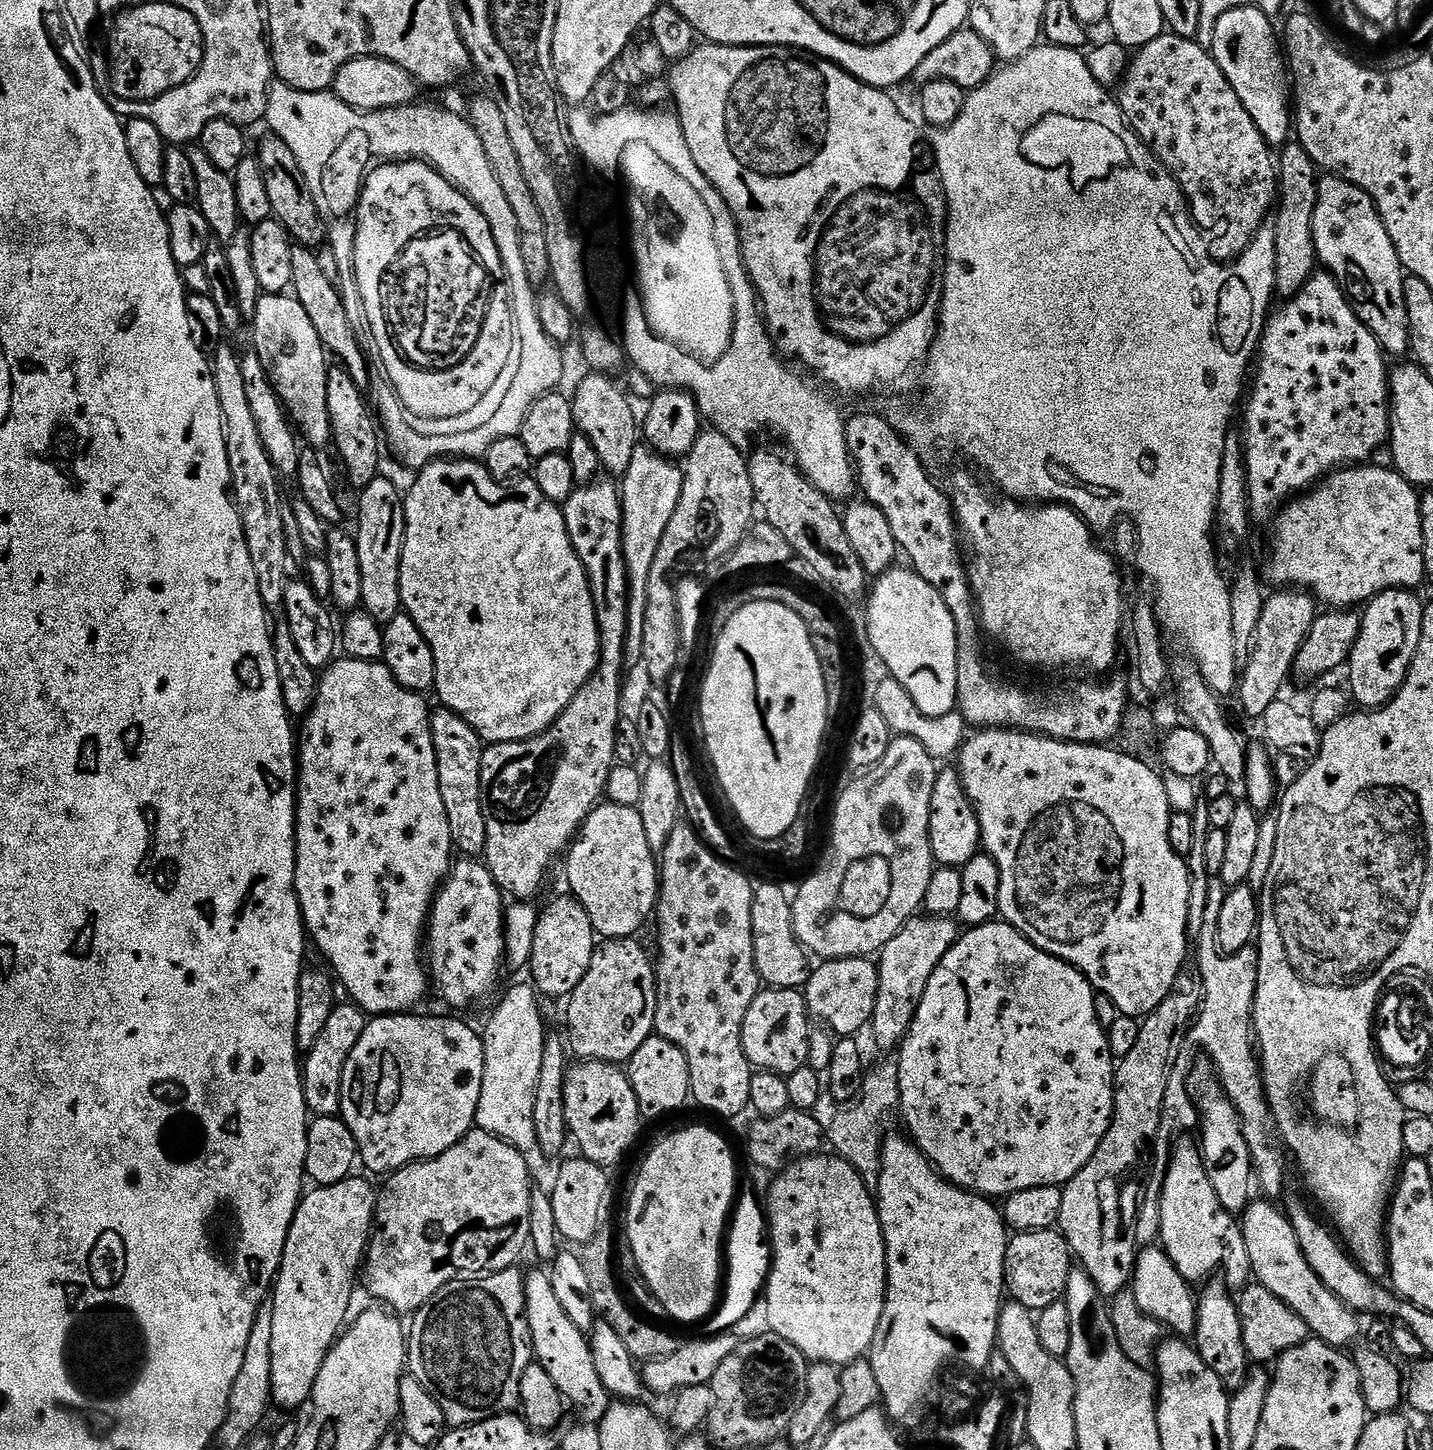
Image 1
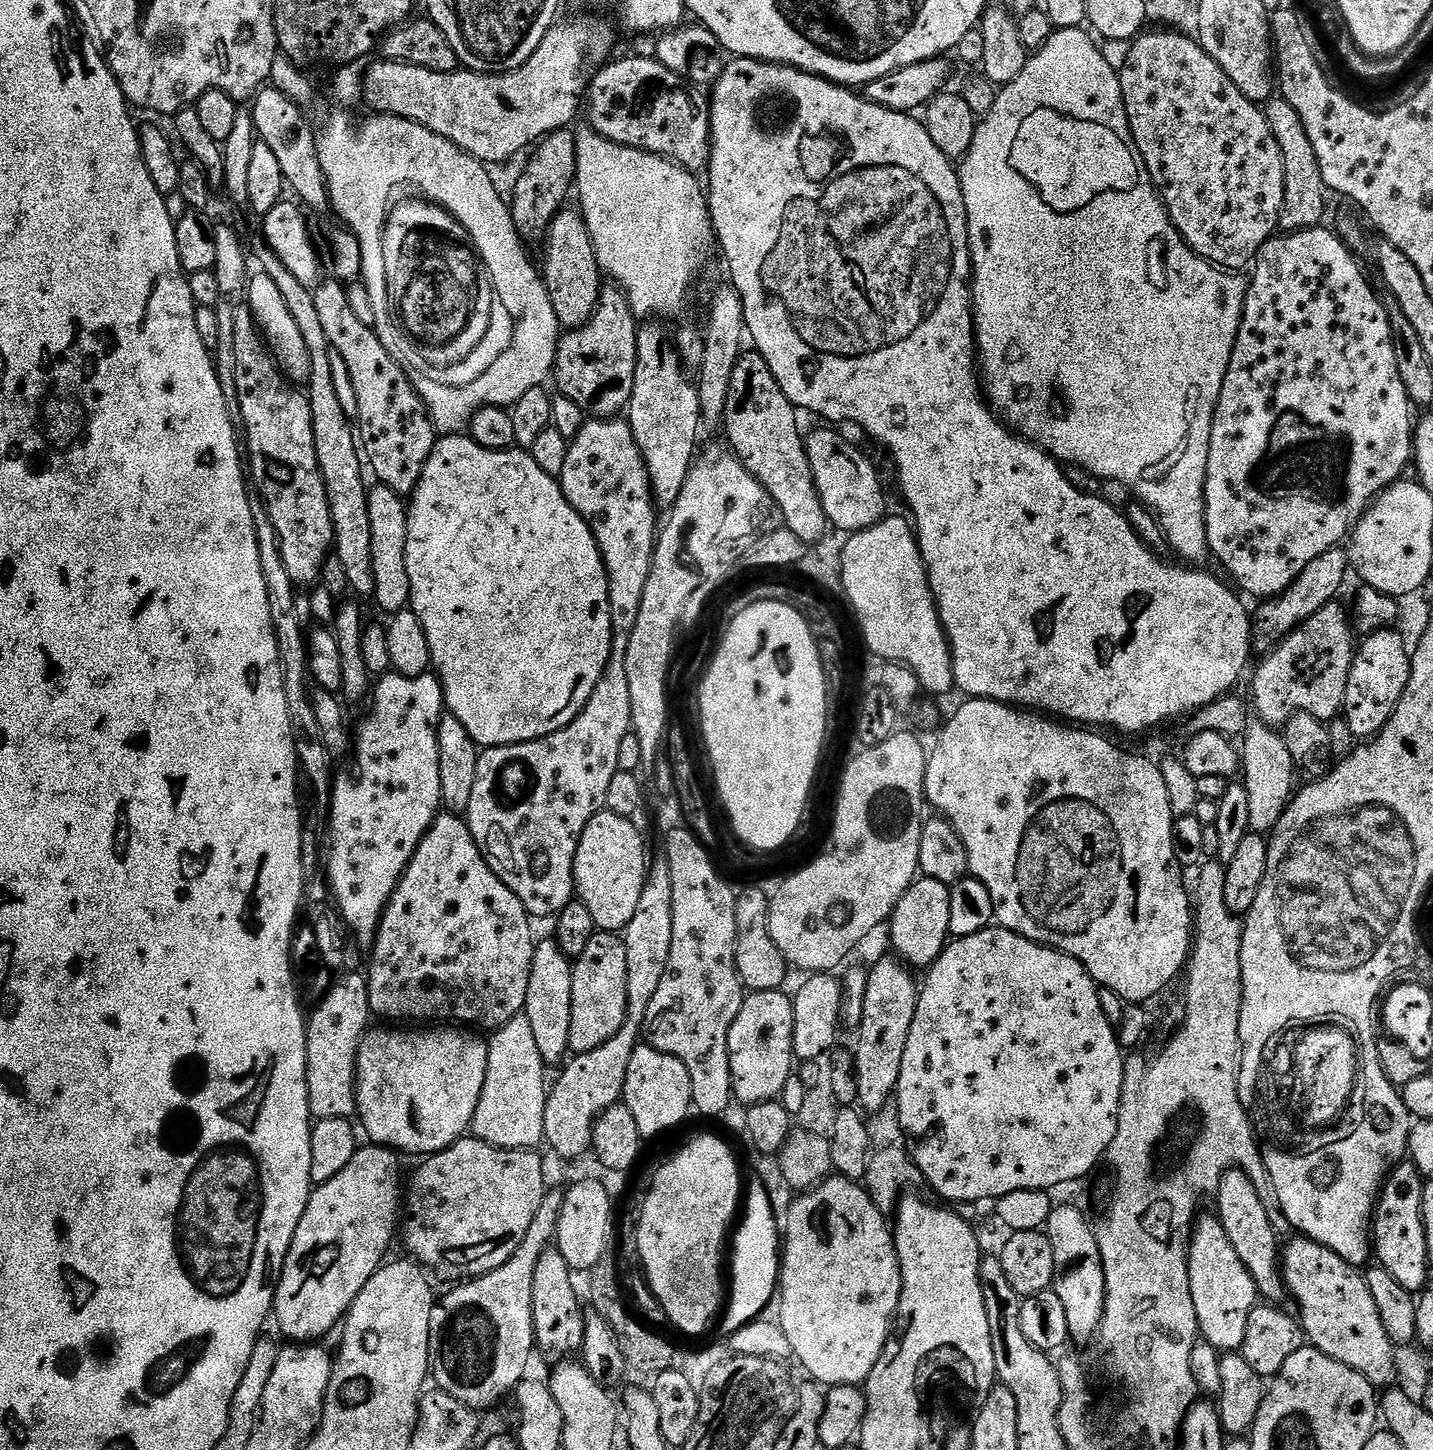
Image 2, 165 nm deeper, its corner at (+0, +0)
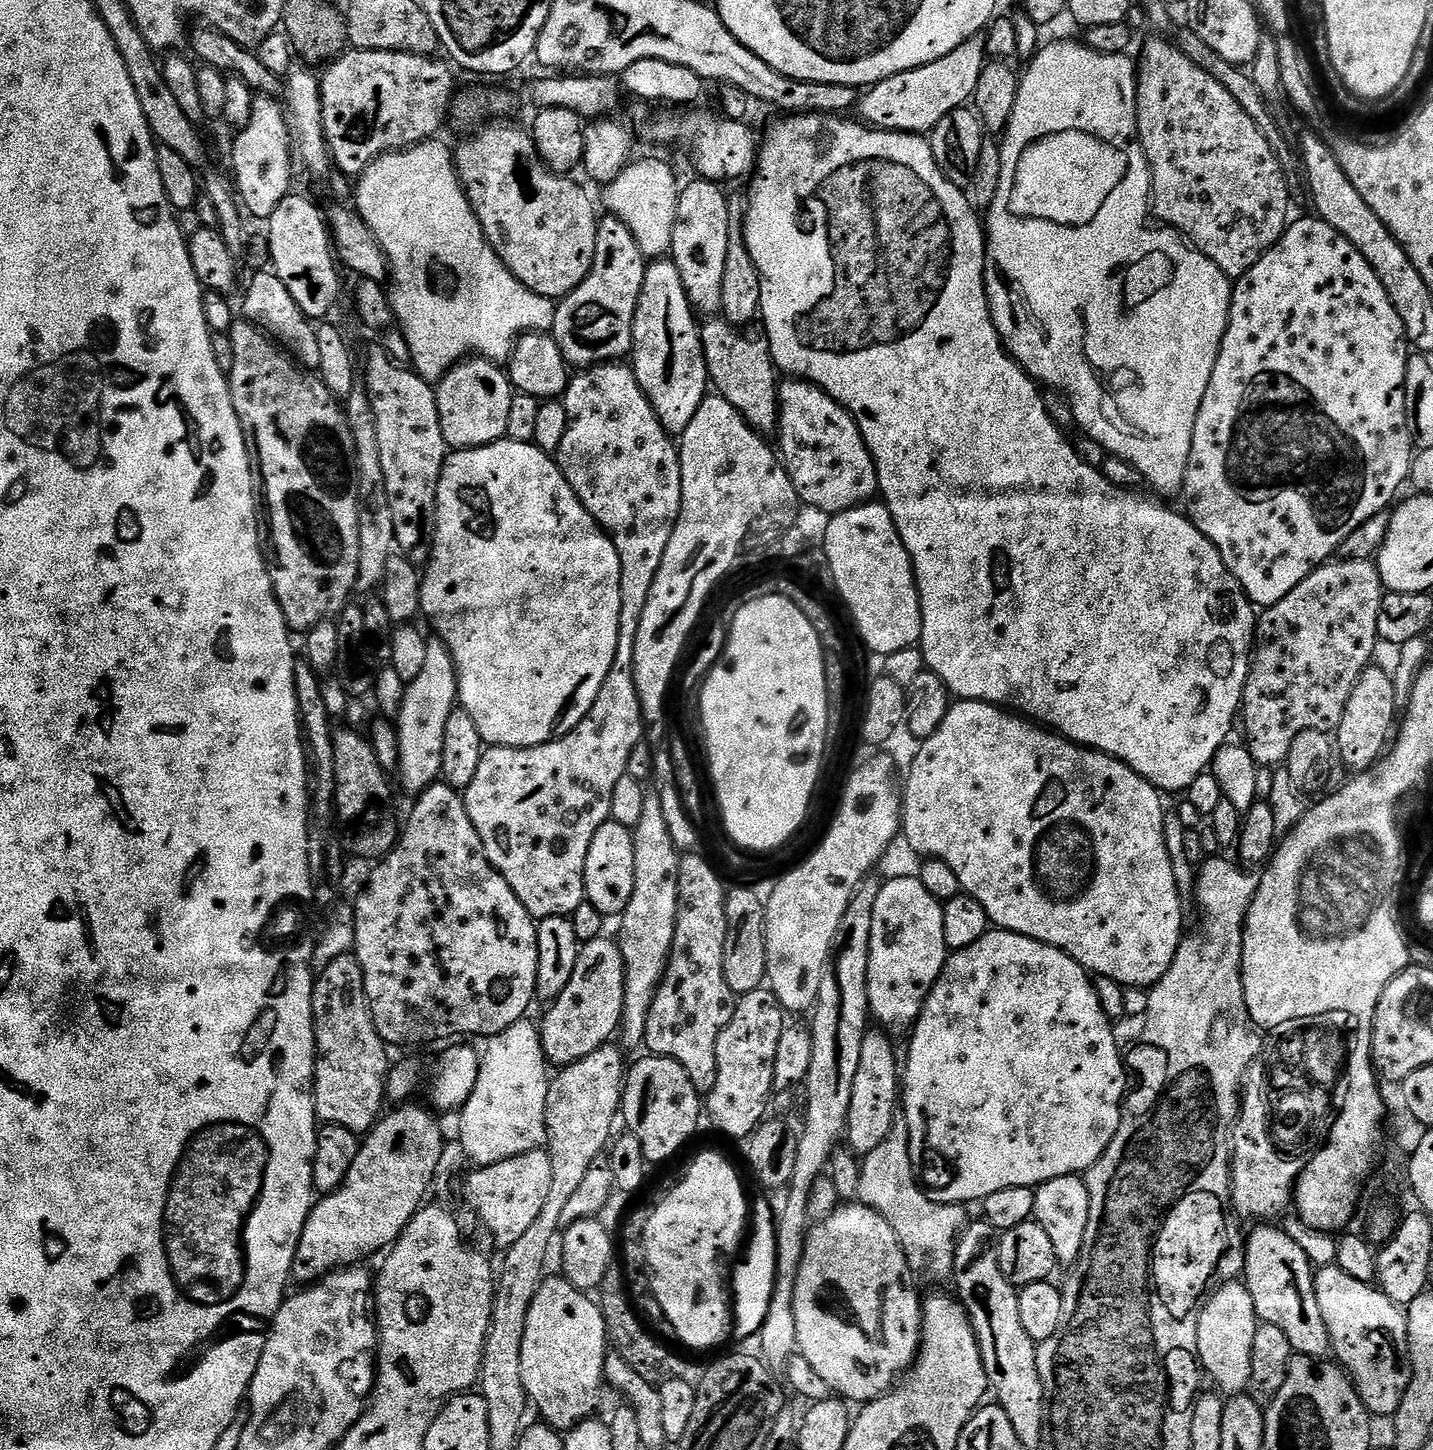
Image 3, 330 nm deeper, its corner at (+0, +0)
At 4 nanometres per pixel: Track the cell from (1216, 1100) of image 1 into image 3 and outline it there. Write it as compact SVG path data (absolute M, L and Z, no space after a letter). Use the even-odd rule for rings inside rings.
M1260 1222L1248 1236L1248 1245L1244 1248L1244 1276L1242 1283L1248 1287L1250 1298L1254 1298L1254 1310L1257 1321L1278 1326L1282 1334L1290 1342L1293 1353L1302 1356L1315 1356L1324 1358L1332 1352L1330 1334L1326 1330L1326 1322L1322 1322L1322 1310L1318 1307L1318 1294L1316 1293L1316 1272L1310 1258L1306 1256L1302 1247L1283 1230L1270 1222Z

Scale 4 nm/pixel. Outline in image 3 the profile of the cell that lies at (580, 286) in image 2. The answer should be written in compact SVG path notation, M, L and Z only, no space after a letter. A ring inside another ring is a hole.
M492 122L487 126L481 127L479 130L473 131L471 135L460 145L455 145L454 159L456 161L456 173L460 179L460 185L464 187L466 198L470 202L470 206L474 210L474 214L481 223L485 238L488 239L489 246L497 252L498 258L505 263L510 272L518 280L519 283L526 286L537 296L550 296L553 298L563 298L569 296L574 289L579 286L586 278L586 274L590 274L590 266L594 262L594 246L596 245L596 226L598 223L598 215L596 216L596 208L592 205L592 200L588 197L588 192L584 188L579 188L567 175L552 172L548 169L547 164L543 164L540 156L536 153L536 147L532 141L531 131L515 128L512 124L504 124L508 122Z

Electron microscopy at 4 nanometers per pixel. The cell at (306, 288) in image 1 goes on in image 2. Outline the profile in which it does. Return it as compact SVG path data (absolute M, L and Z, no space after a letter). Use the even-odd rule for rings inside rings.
M332 278L328 281L321 283L320 287L315 289L314 292L314 306L318 308L319 321L322 322L322 327L326 332L326 338L329 339L329 346L334 350L338 350L338 354L342 354L342 358L346 361L346 370L350 370L350 382L354 382L354 395L358 397L358 414L355 419L358 421L358 443L359 447L362 449L363 455L366 457L367 467L370 469L372 467L372 472L377 477L375 478L379 483L386 485L390 490L394 490L399 496L408 498L411 497L412 492L418 486L418 482L422 478L422 470L424 469L424 464L430 458L430 454L434 450L438 439L438 429L432 422L431 416L428 414L428 408L421 402L419 394L414 390L414 386L410 382L410 378L401 370L398 366L398 362L394 362L394 358L390 358L390 354L386 354L386 346L382 346L382 342L378 342L378 334L373 328L371 323L364 322L359 319L354 312L353 307L350 306L350 301L347 298L348 289L345 285L338 279Z

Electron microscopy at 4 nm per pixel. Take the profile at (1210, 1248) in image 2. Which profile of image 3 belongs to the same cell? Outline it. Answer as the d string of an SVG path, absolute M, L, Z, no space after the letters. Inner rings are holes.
M1244 1283L1224 1284L1216 1293L1214 1292L1207 1297L1206 1303L1198 1312L1196 1355L1207 1379L1209 1376L1217 1384L1213 1385L1225 1397L1231 1398L1249 1391L1252 1382L1250 1354L1254 1350L1254 1334L1258 1321L1254 1310L1254 1298L1250 1298L1248 1287Z

